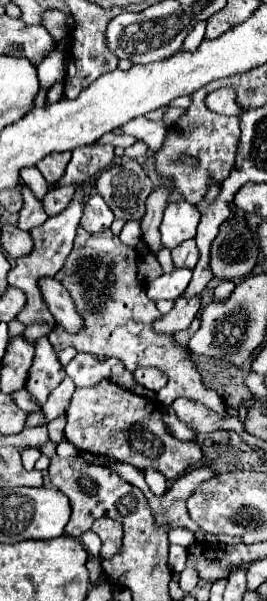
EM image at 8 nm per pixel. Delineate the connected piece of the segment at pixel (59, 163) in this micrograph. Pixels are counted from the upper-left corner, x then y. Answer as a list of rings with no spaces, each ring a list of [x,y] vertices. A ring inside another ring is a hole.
[[[70,151],[52,153],[52,155],[44,157],[36,167],[42,171],[42,175],[48,181],[48,185],[52,185],[52,183],[56,183],[62,177],[68,161],[70,161]]]

